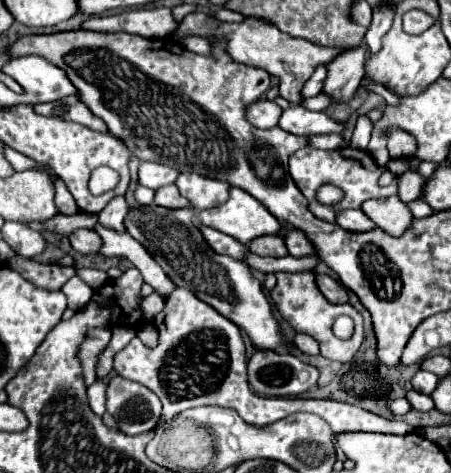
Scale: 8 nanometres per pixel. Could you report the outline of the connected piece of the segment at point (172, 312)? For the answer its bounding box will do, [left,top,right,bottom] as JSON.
[113,288,413,436]

